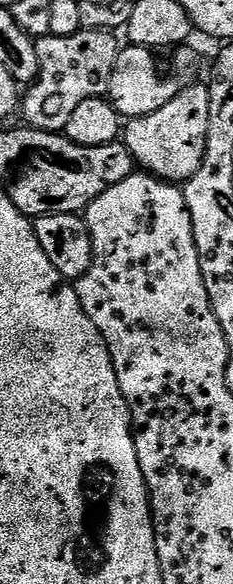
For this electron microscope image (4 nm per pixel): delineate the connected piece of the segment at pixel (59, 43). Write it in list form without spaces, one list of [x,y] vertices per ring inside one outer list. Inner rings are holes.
[[[79,29],[63,37],[39,37],[34,42],[38,75],[29,82],[20,101],[20,117],[32,129],[49,133],[65,130],[72,111],[84,99],[103,96],[110,87],[110,75],[118,58],[120,42],[105,29]]]

